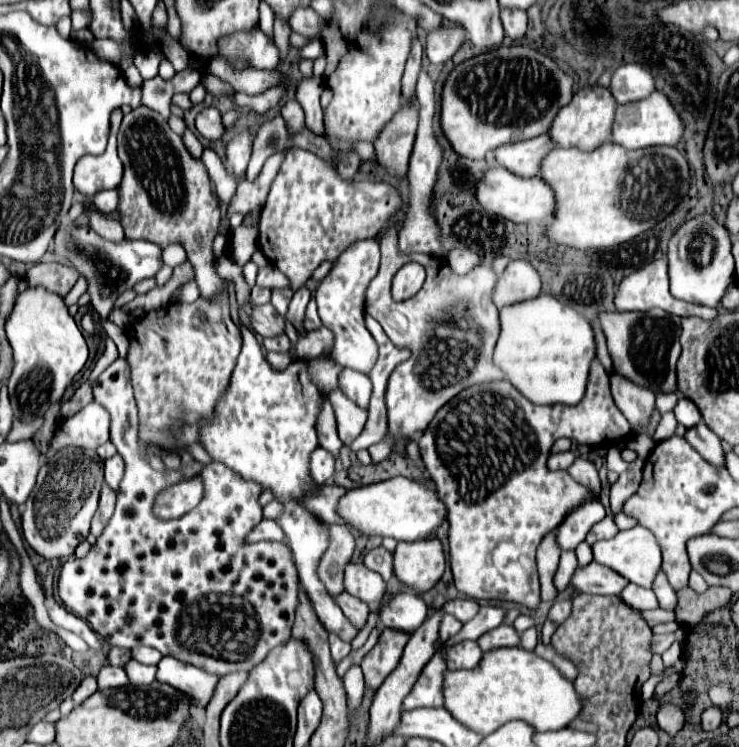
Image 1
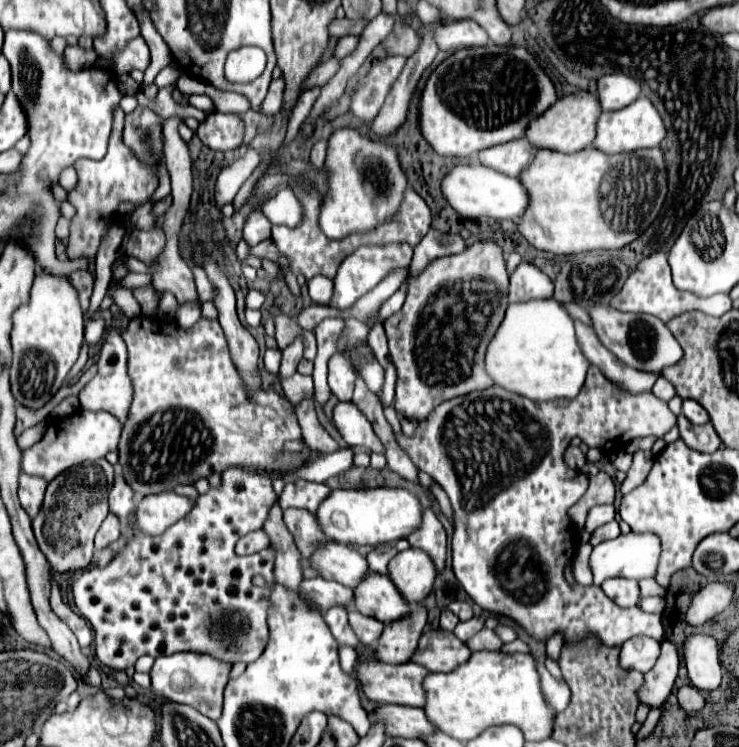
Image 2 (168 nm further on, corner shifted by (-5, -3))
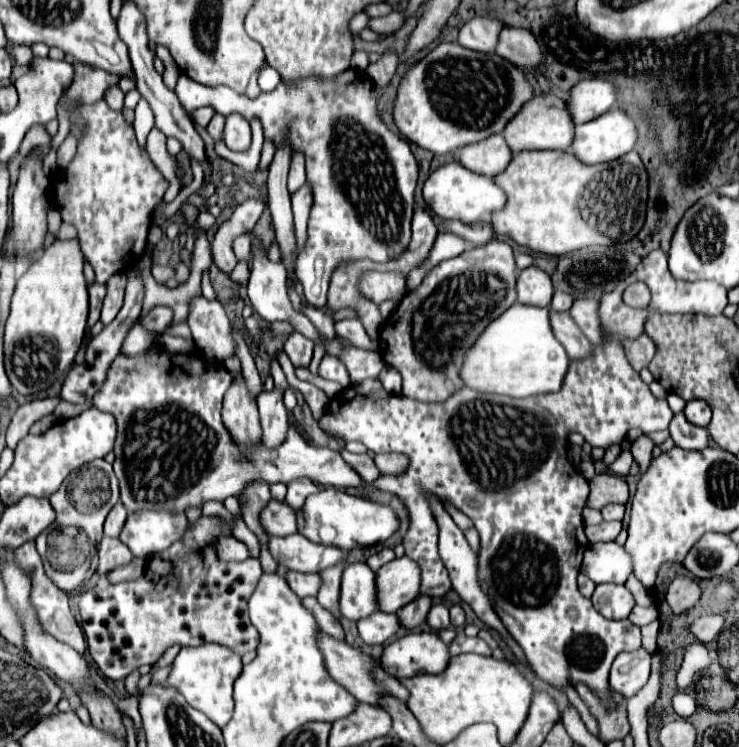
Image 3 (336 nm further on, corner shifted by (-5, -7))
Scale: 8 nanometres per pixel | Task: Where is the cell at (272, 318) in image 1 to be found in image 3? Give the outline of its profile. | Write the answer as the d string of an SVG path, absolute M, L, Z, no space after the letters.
M291 333L285 339L283 351L289 355L289 359L295 367L309 367L311 357L313 357L313 341L303 337L301 333Z

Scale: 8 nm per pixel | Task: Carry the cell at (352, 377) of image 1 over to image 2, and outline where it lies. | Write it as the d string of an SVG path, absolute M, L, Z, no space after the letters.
M335 353L329 359L329 377L327 377L327 381L329 381L329 387L337 395L339 401L351 401L355 377L353 377L353 369L351 369L349 361L341 353Z

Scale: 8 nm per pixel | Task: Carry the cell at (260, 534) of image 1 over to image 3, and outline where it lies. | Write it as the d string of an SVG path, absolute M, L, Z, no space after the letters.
M221 537L217 553L223 561L245 561L251 557L249 547L243 541L237 541L235 537Z

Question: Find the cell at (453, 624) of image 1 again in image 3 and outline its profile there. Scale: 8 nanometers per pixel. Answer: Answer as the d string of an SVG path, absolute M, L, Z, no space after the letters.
M433 605L431 611L429 611L429 617L427 617L427 623L429 623L435 631L441 631L441 629L451 627L449 609L447 609L445 605Z

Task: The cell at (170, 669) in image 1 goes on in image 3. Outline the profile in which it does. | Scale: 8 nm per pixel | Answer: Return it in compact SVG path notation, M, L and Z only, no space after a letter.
M205 643L199 647L183 647L175 661L171 663L171 673L169 677L161 683L161 687L171 685L177 689L185 701L195 707L197 711L205 713L215 725L223 727L229 723L231 713L233 713L233 683L241 675L241 657L233 653L231 649L215 643Z

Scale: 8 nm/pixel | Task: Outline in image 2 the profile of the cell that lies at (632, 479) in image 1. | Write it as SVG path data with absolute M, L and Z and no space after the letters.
M635 451L633 453L633 465L627 473L627 479L621 485L623 495L633 491L635 487L639 487L647 479L651 467L653 467L653 453L651 451Z

